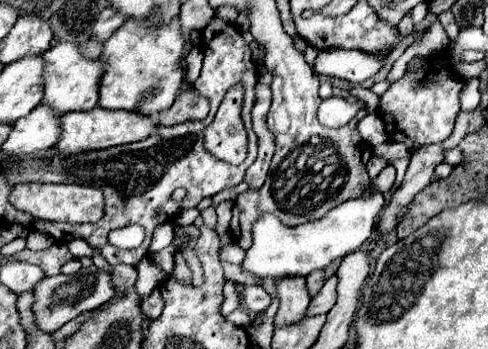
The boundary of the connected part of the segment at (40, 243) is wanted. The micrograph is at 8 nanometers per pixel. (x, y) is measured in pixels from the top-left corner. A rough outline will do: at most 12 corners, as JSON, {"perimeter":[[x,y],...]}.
{"perimeter":[[31,230],[27,248],[37,252],[49,248],[55,240],[45,232]]}

